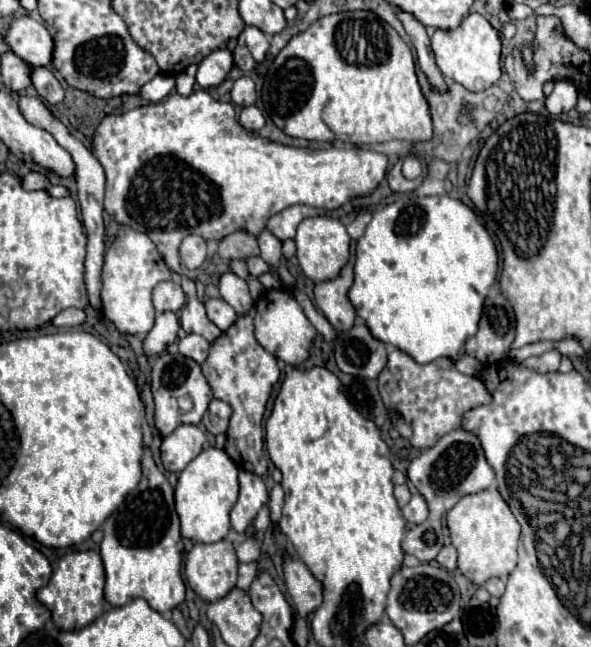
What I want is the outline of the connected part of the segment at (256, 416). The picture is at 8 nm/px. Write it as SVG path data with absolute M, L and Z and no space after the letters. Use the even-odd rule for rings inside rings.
M245 314L239 316L233 326L229 326L213 344L209 350L207 360L201 364L203 376L207 378L213 396L227 402L231 406L231 418L227 428L227 444L225 452L229 458L247 472L253 472L257 476L267 474L267 458L263 454L263 414L271 396L273 386L279 382L281 370L277 364L277 358L261 344L257 344L253 336L253 316ZM249 362L257 362L257 370L253 372L249 368Z

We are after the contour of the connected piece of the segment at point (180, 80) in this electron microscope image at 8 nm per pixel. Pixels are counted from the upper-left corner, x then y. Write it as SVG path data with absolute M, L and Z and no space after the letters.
M191 64L183 74L177 76L177 92L181 96L189 96L195 88L195 72L197 72L197 66Z

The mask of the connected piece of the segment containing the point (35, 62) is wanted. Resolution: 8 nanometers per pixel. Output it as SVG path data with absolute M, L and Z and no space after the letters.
M29 14L15 16L11 28L3 36L5 44L31 68L47 66L53 56L53 40L47 28Z

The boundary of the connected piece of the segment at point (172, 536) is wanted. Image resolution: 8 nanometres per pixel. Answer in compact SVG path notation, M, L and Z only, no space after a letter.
M145 446L145 456L141 460L143 478L133 492L127 494L125 502L105 520L103 524L103 540L101 540L101 560L105 566L105 600L111 606L129 604L129 600L143 598L157 612L167 612L179 606L185 600L185 584L181 578L181 562L183 562L183 538L179 534L179 518L173 502L173 488L165 474L157 468L151 448Z

